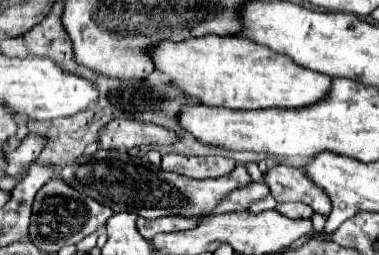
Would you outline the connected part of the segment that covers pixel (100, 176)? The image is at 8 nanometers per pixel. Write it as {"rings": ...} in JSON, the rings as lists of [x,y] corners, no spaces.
{"rings":[[[98,149],[94,155],[82,155],[72,165],[66,165],[60,171],[60,179],[66,181],[72,189],[80,191],[86,197],[92,197],[94,201],[108,205],[116,213],[136,213],[146,219],[158,219],[164,215],[184,215],[184,217],[202,217],[214,209],[214,205],[230,193],[230,189],[246,187],[250,181],[250,175],[246,167],[240,163],[234,167],[234,171],[222,179],[190,179],[182,177],[178,173],[166,173],[158,167],[154,167],[150,161],[140,157],[130,157],[126,151],[114,151],[114,149]]]}

